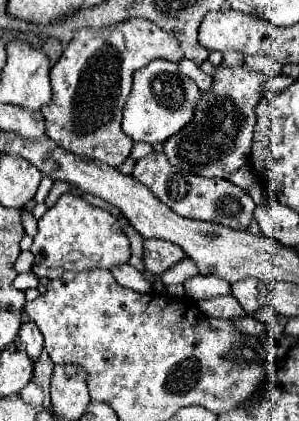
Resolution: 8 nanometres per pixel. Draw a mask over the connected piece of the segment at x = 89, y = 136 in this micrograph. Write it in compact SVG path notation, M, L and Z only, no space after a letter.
M129 19L103 29L81 29L79 33L75 33L73 41L65 47L61 59L51 67L53 99L51 103L41 107L47 137L75 155L97 159L111 167L119 167L129 157L133 147L133 139L127 137L121 129L123 105L131 91L133 73L157 57L167 61L181 61L183 53L179 41L171 33L165 33L157 25L151 25L147 19Z

